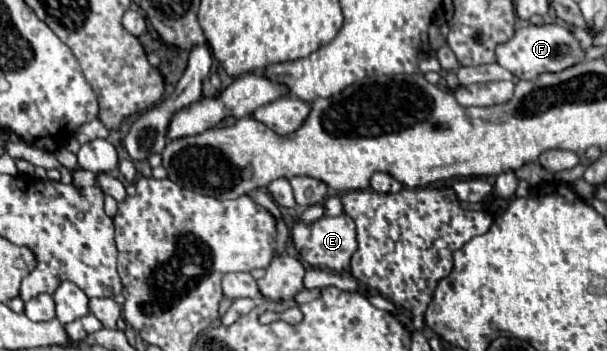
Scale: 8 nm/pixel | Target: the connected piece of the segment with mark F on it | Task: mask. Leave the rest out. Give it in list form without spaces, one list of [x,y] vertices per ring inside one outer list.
[[[528,24],[524,28],[518,28],[516,34],[496,48],[496,56],[500,66],[510,70],[520,80],[536,80],[542,72],[562,72],[578,62],[584,60],[584,50],[580,48],[580,42],[576,36],[566,28],[558,24]]]

